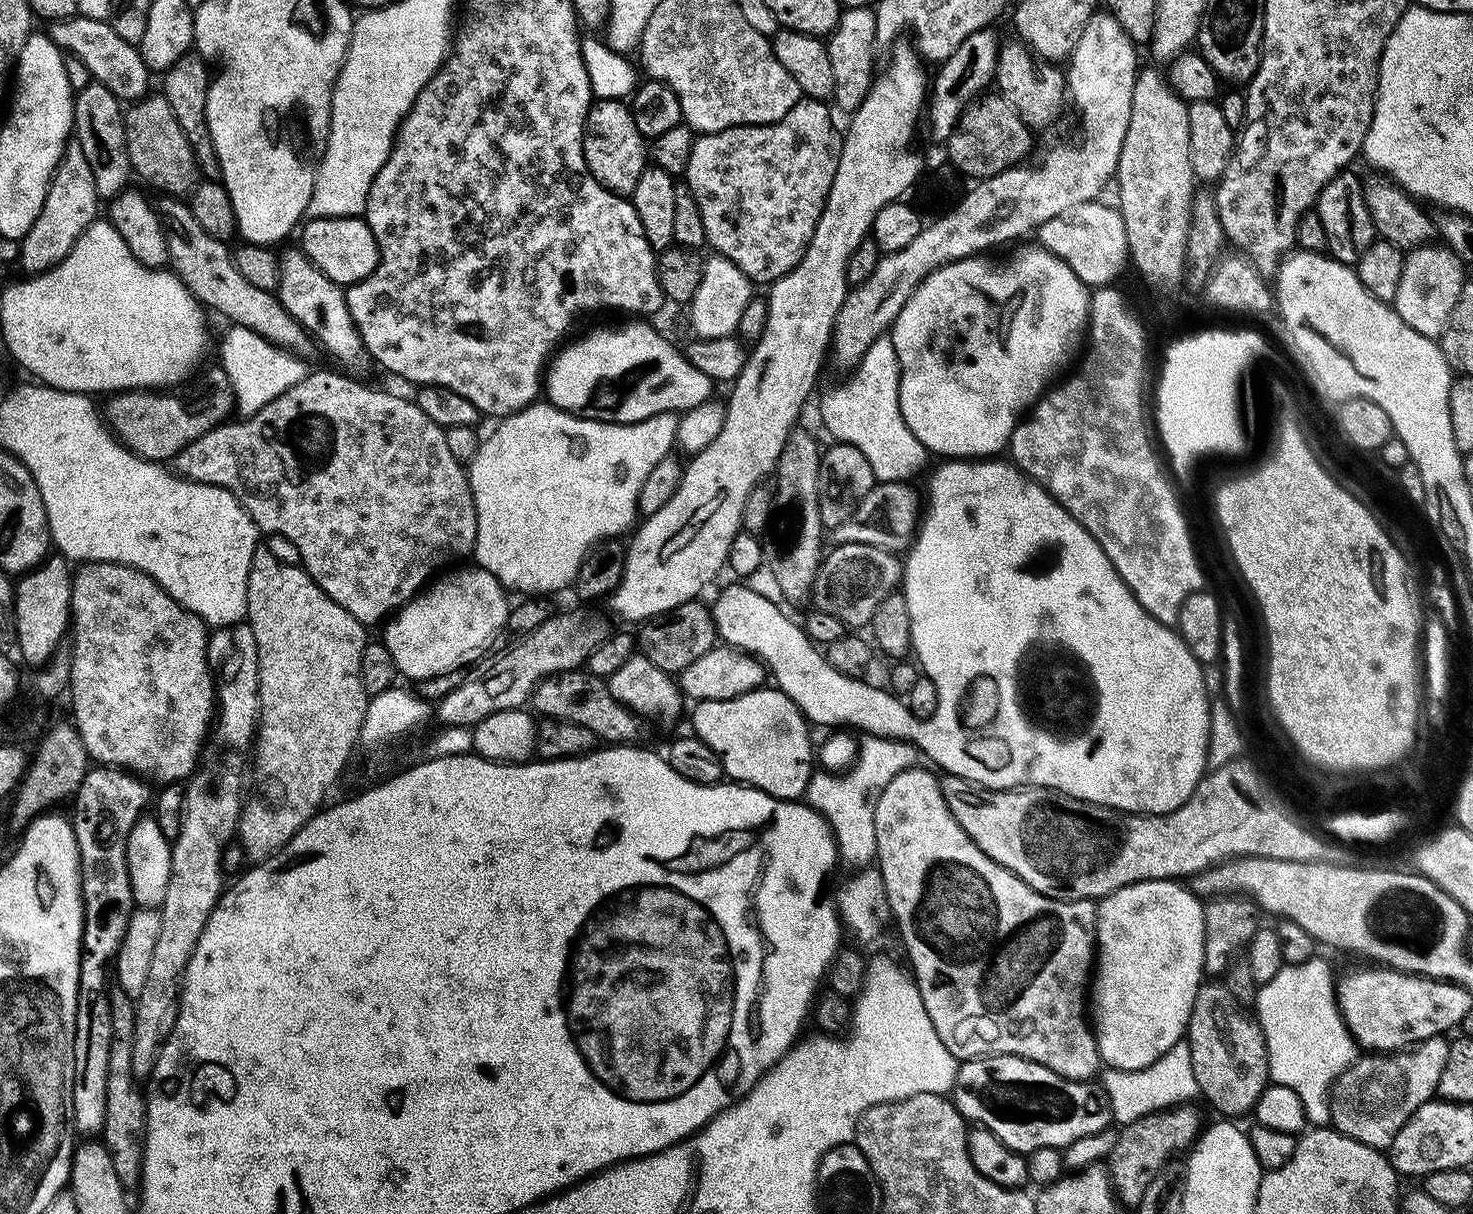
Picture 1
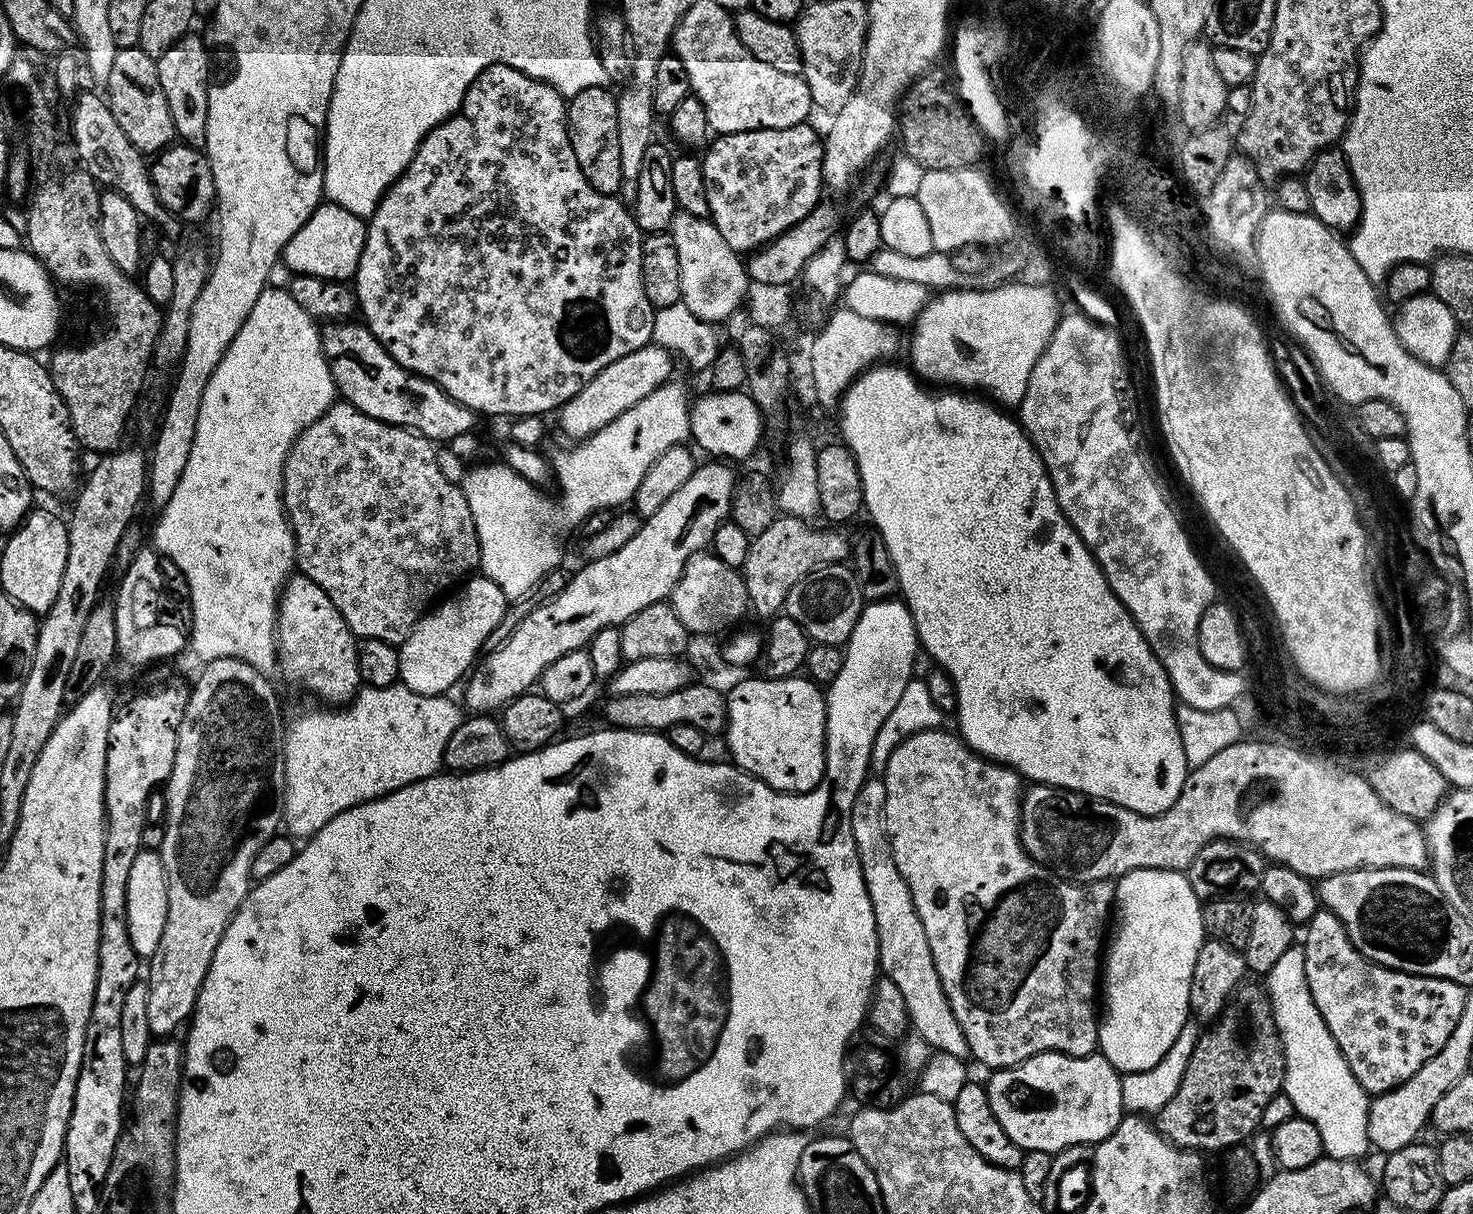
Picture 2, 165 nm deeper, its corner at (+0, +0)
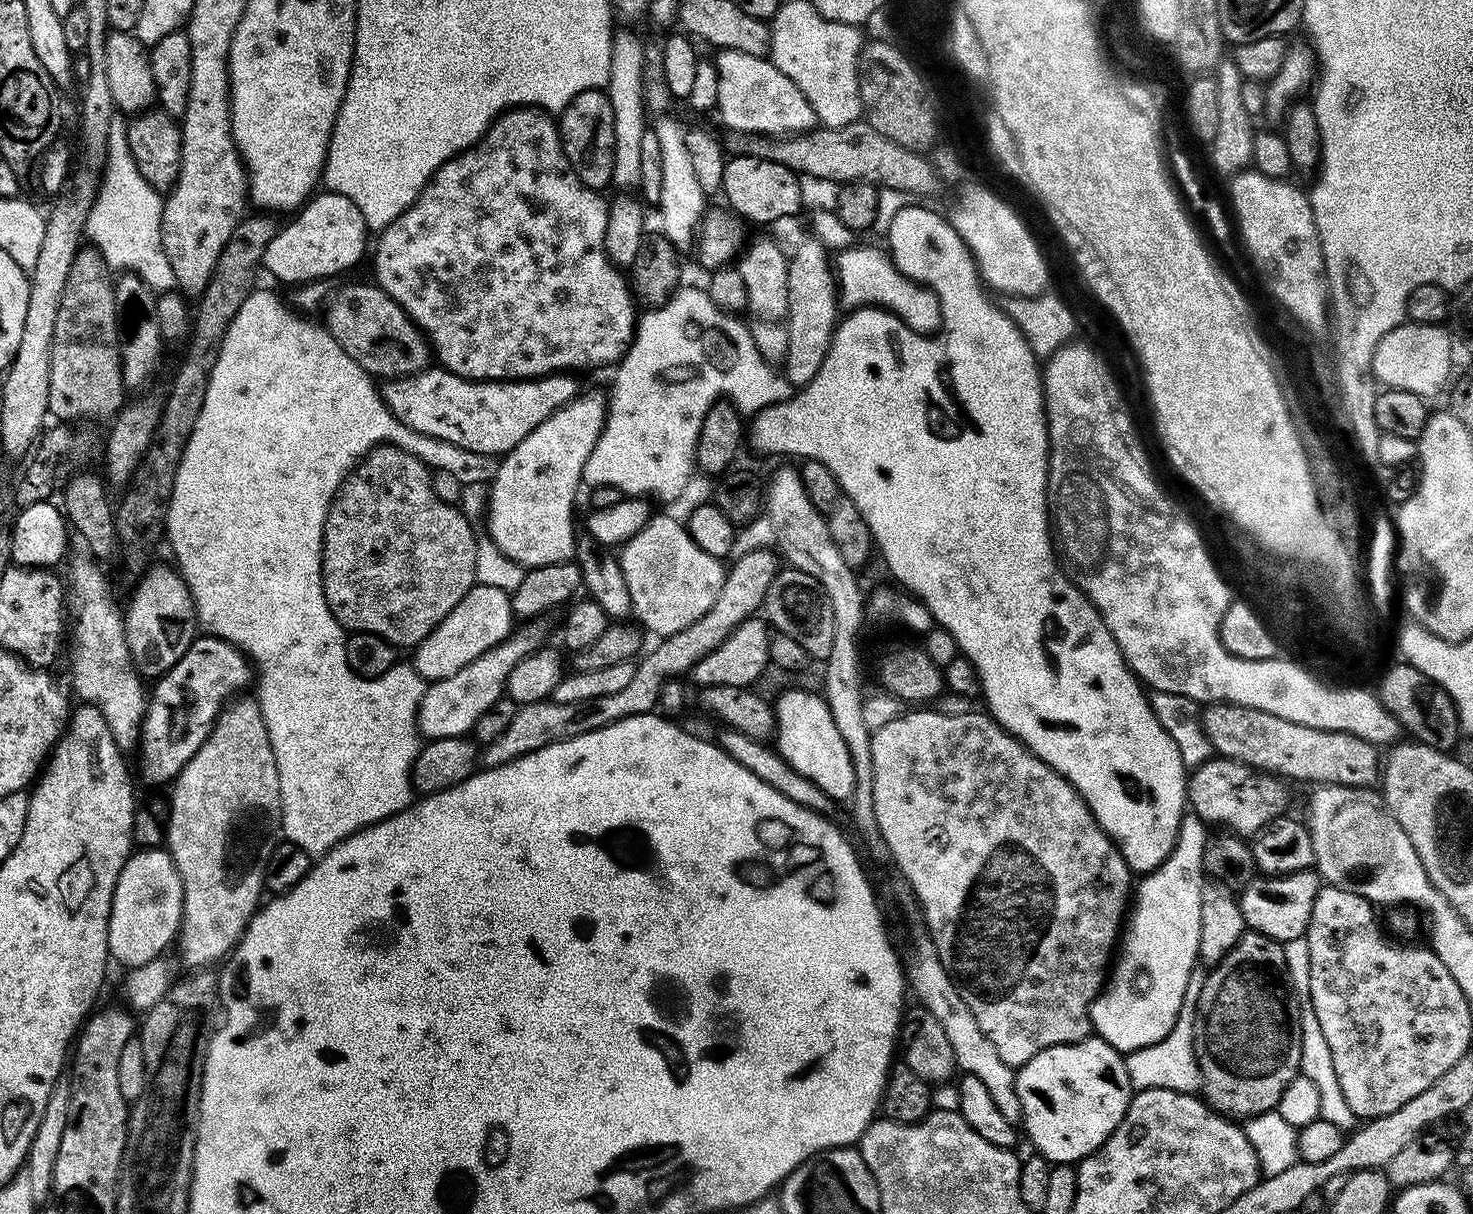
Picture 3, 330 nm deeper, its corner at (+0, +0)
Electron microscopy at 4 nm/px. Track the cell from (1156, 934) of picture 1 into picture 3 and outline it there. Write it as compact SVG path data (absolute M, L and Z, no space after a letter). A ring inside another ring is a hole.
M1185 815L1180 822L1176 845L1172 847L1168 859L1155 872L1147 873L1141 879L1144 880L1141 884L1139 881L1135 885L1134 903L1131 905L1110 975L1100 995L1092 1002L1093 1033L1110 1046L1114 1046L1121 1054L1137 1052L1146 1046L1162 1042L1162 1038L1166 1038L1166 1034L1170 1034L1170 1030L1176 1025L1188 983L1194 975L1195 968L1192 967L1197 967L1198 964L1198 934L1202 918L1200 889L1206 883L1204 851L1209 835L1209 825L1199 816Z

